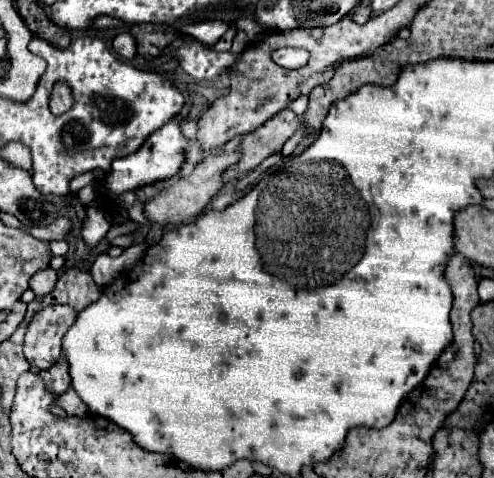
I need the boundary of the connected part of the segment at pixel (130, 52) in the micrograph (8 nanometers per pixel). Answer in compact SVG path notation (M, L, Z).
M120 33L114 39L112 49L124 59L134 59L136 57L136 41L134 41L134 37L130 33Z

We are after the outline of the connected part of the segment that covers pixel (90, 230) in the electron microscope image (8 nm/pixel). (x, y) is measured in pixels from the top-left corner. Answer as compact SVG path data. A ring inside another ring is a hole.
M88 207L88 219L82 229L82 237L86 245L96 245L100 239L104 239L106 231L110 229L110 223L104 219L100 207Z

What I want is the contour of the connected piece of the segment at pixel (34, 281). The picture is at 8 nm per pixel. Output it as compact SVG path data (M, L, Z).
M44 269L44 271L38 271L32 279L30 279L30 289L36 293L36 295L46 295L52 285L56 285L56 279L58 279L58 273L54 269Z

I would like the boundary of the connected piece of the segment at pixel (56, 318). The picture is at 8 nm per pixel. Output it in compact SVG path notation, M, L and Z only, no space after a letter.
M50 305L32 317L24 339L24 355L32 367L50 369L58 361L62 335L72 327L76 315L68 305Z

